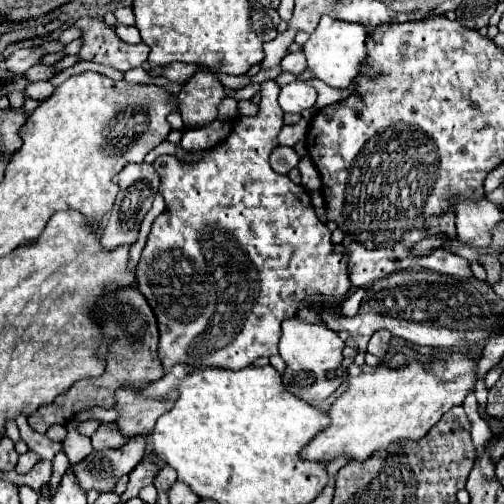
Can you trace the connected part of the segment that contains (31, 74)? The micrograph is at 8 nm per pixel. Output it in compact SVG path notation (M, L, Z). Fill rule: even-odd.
M37 63L37 65L33 65L25 75L29 77L29 81L39 81L39 79L49 79L53 73L55 73L55 69L53 69L53 67Z

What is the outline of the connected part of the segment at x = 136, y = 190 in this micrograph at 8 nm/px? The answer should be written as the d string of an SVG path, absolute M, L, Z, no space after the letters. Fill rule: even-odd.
M133 163L133 165L125 165L125 169L121 169L121 173L117 173L115 183L121 187L115 205L109 213L109 225L105 227L105 233L101 237L101 243L105 249L115 249L119 245L125 243L135 243L137 241L137 233L139 233L139 223L145 217L145 213L151 209L151 203L155 199L155 193L159 191L159 177L157 171L153 169L153 165L149 163Z

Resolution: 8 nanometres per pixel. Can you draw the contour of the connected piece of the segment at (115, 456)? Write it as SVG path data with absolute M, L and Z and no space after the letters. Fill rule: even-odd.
M137 437L127 441L123 449L107 449L107 451L93 451L79 463L73 463L69 471L77 477L83 491L115 491L117 479L129 475L135 465L143 459L145 453L145 439Z

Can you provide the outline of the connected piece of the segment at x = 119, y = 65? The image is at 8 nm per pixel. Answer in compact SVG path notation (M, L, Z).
M79 17L73 25L81 29L83 45L77 53L79 61L103 63L119 71L141 67L147 61L149 47L145 43L125 43L103 19Z

